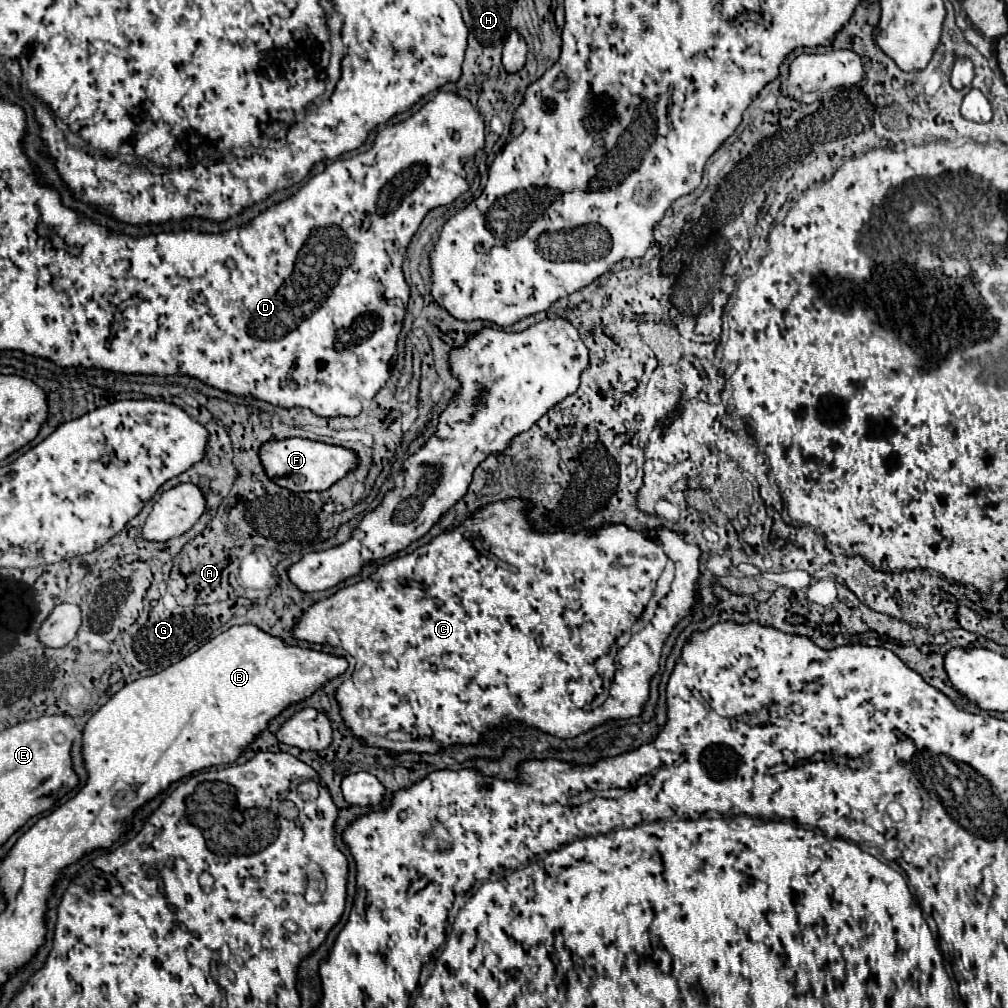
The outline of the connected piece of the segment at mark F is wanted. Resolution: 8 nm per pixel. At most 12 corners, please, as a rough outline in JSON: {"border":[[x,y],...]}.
{"border":[[286,438],[262,446],[282,488],[322,492],[356,470],[358,454]]}

